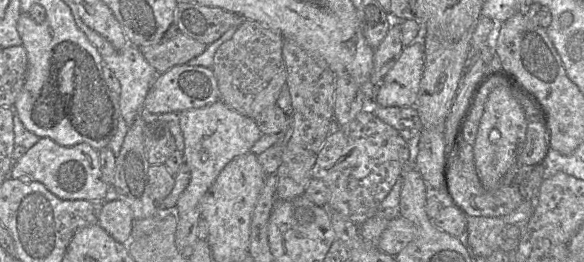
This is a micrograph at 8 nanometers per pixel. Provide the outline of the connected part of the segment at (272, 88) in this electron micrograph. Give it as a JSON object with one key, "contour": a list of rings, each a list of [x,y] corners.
{"contour":[[[242,20],[231,39],[225,41],[214,55],[212,70],[218,83],[220,99],[243,116],[256,118],[265,108],[276,104],[287,81],[287,70],[283,59],[284,38],[277,32],[253,20]]]}

